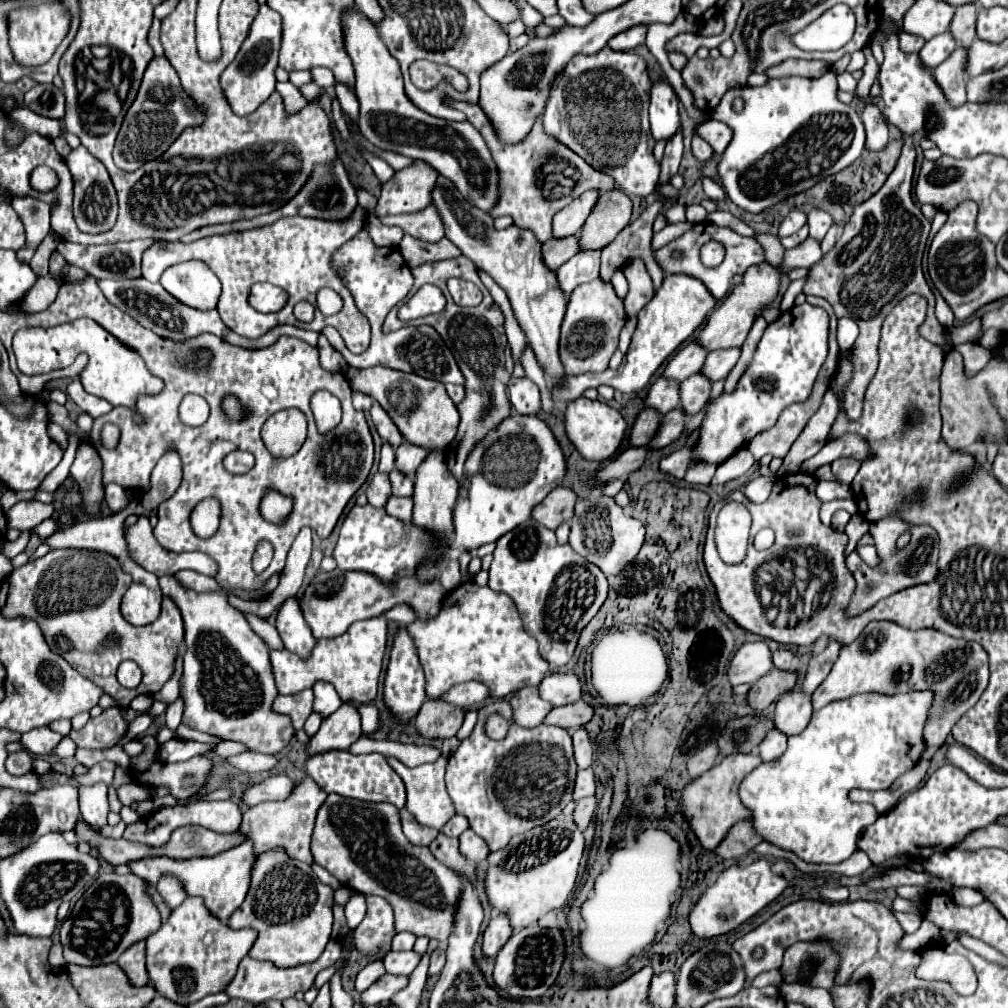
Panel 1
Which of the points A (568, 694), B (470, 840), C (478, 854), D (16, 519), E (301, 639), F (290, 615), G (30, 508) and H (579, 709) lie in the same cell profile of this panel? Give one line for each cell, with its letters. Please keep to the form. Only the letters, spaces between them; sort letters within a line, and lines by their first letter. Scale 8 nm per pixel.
A
B C
D G
E F
H

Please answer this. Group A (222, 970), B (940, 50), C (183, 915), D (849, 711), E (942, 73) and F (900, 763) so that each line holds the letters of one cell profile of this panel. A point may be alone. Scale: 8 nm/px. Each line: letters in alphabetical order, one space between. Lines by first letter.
A C
B
D F
E

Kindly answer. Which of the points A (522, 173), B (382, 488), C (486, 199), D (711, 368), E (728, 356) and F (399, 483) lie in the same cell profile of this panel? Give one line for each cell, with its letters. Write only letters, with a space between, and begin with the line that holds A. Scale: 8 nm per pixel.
A
B
C
D E
F

